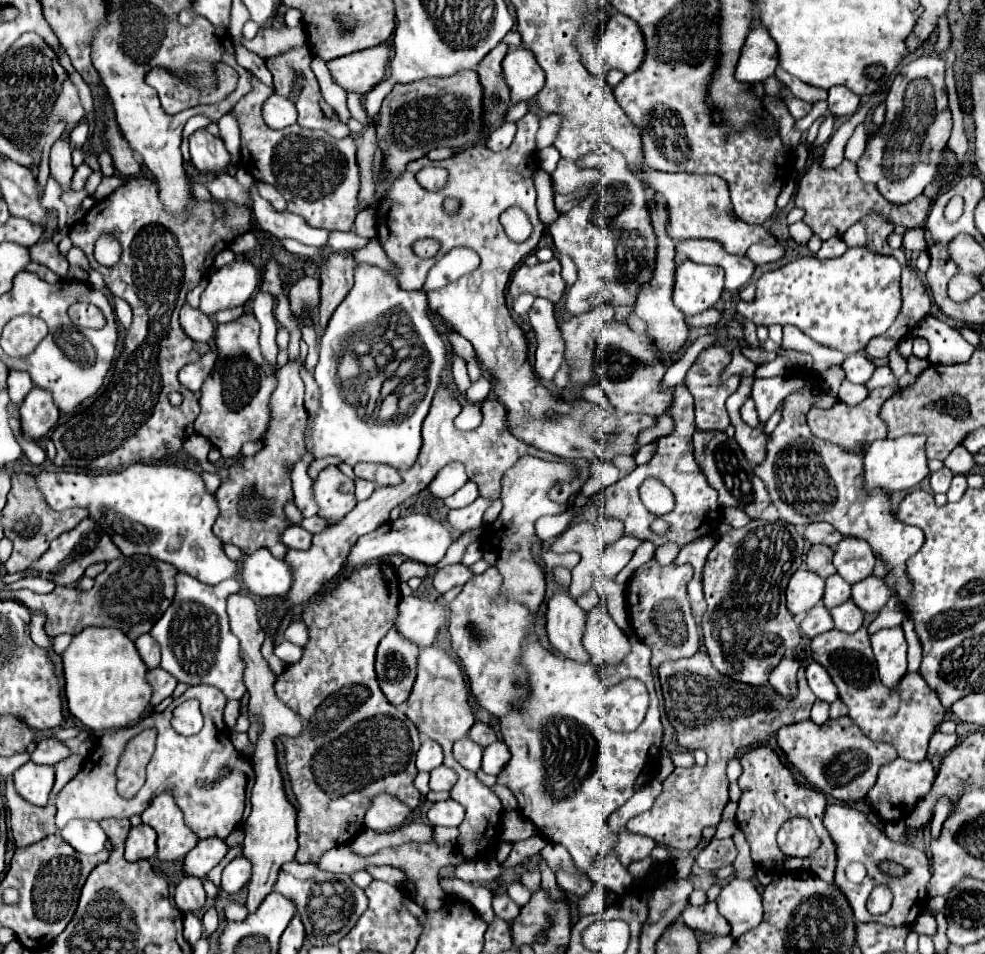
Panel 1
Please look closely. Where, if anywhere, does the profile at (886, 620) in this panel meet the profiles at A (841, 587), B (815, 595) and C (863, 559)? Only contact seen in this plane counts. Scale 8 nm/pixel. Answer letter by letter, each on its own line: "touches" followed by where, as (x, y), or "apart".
A: apart
B: apart
C: apart

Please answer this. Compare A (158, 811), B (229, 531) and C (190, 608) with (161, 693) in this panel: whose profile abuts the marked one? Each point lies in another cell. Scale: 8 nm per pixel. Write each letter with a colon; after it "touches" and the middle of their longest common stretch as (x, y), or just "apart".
A: apart
B: apart
C: touches (169, 673)

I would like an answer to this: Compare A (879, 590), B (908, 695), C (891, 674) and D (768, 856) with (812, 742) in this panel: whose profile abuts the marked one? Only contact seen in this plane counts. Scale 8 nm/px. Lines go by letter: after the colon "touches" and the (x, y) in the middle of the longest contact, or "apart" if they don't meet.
A: apart
B: touches (870, 738)
C: apart
D: touches (819, 790)

